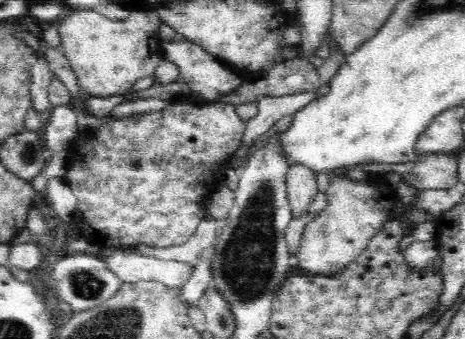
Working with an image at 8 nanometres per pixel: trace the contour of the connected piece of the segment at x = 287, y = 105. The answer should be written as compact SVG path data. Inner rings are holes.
M316 91L281 97L261 97L261 99L256 102L258 113L246 121L246 130L244 131L241 144L237 151L235 151L239 157L237 162L238 167L245 155L247 155L247 150L253 145L253 141L255 141L257 137L269 131L281 117L303 109L303 107L311 103L316 97Z

